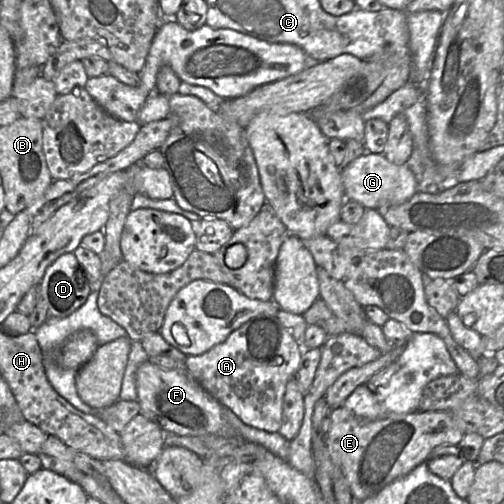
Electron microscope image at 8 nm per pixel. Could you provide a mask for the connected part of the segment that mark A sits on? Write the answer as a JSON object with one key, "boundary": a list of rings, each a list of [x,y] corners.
{"boundary":[[[259,314],[232,332],[223,342],[199,356],[188,356],[184,363],[192,377],[223,407],[230,409],[242,422],[267,432],[278,432],[281,426],[283,398],[287,382],[296,377],[302,345],[275,315]]]}

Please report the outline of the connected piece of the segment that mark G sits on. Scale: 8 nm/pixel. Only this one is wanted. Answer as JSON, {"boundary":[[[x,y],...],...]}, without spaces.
{"boundary":[[[364,153],[346,166],[341,167],[341,179],[346,200],[353,200],[366,209],[387,209],[400,205],[418,190],[416,178],[406,164],[389,162],[383,154]]]}

